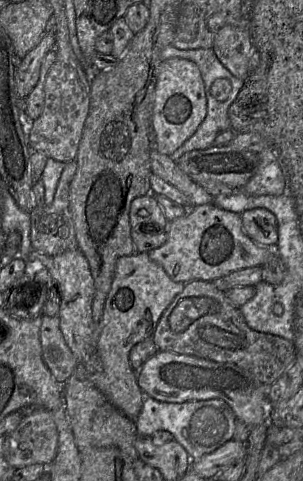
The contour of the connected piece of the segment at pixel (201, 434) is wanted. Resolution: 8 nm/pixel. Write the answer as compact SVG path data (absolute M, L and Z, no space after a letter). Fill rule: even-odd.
M144 396L141 410L134 422L139 436L151 437L158 430L169 431L173 439L184 447L190 459L197 460L233 438L236 417L229 404L222 399L170 403Z

